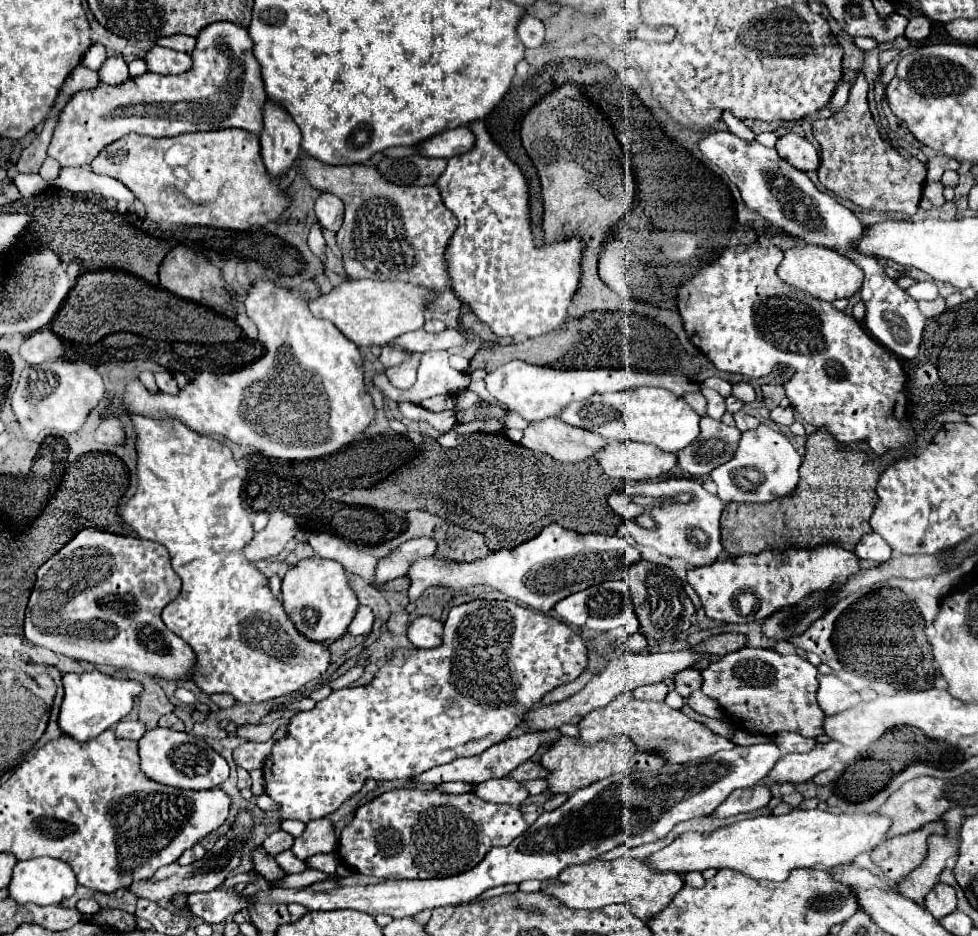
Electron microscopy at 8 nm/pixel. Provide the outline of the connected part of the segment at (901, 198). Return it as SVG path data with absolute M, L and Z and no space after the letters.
M857 75L849 101L839 113L831 119L819 119L813 123L813 137L821 145L821 167L817 175L819 183L827 191L849 199L863 209L897 211L907 217L917 213L927 179L927 167L915 157L905 159L885 139L881 139L869 111L867 81L863 75Z

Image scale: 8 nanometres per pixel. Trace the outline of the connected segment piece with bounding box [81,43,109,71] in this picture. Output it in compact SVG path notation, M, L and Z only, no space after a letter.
M95 43L87 53L85 53L85 59L81 61L85 67L91 67L93 71L99 71L101 69L101 65L107 61L107 49L103 47L103 45L99 45L99 43Z

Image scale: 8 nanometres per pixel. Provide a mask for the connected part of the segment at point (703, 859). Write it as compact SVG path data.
M793 809L791 813L787 813L787 815L767 815L767 817L755 817L755 819L745 819L745 821L737 821L737 823L733 823L733 825L727 825L727 827L719 827L719 829L715 829L715 831L711 831L711 833L685 833L685 835L681 835L679 839L675 839L671 845L667 845L665 849L661 849L661 851L657 851L657 853L653 853L647 861L655 867L655 869L661 869L661 871L675 871L675 873L689 873L689 871L705 871L705 869L709 869L709 867L713 867L713 869L733 869L733 871L741 871L741 873L745 873L745 875L749 875L749 877L753 877L753 879L767 879L767 881L785 881L787 877L789 877L789 873L793 871L793 869L801 869L801 867L807 867L807 869L833 869L833 867L837 867L837 865L843 865L843 863L851 863L857 855L861 855L861 853L871 853L883 839L885 839L885 835L887 835L887 831L889 831L889 827L891 827L891 819L889 817L885 817L885 815L881 815L881 813L841 813L841 815L835 815L835 813L829 813L829 811L821 811L821 809Z

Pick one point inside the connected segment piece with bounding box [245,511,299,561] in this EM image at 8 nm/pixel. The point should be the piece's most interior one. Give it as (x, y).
(281, 528)

